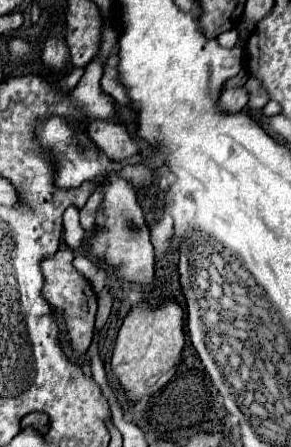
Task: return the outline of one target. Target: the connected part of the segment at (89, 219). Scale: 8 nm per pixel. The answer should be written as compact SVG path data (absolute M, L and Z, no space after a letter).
M97 189L97 191L89 197L87 205L81 209L81 225L83 225L85 231L93 229L93 225L95 225L95 213L97 213L97 209L99 209L99 205L101 205L101 199L103 199L101 191L103 191L103 189Z

